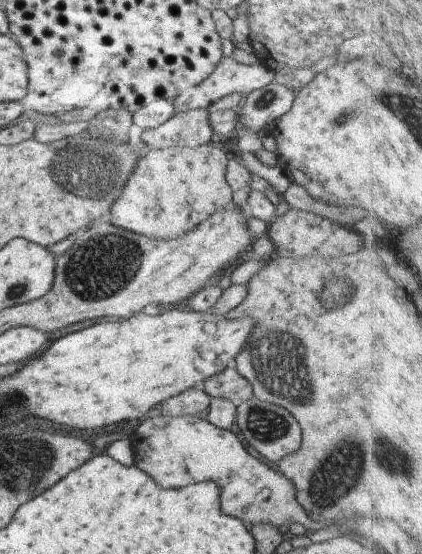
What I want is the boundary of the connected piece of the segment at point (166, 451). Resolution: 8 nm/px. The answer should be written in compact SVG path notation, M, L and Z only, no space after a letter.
M158 414L142 421L132 442L134 466L144 470L160 488L184 488L196 482L214 482L220 496L220 512L242 520L246 530L258 523L279 526L298 522L307 532L320 525L311 521L295 499L295 486L278 469L270 468L250 456L228 429L210 424L203 415L178 417Z

